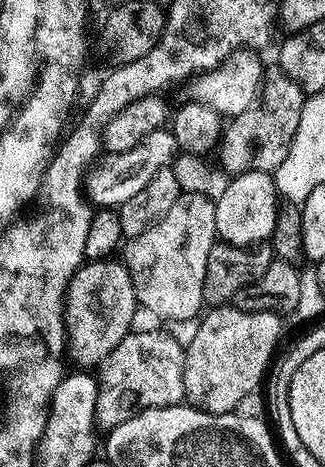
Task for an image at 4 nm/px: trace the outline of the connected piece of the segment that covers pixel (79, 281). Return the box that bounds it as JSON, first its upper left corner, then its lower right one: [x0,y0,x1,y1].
[66,259,139,367]

